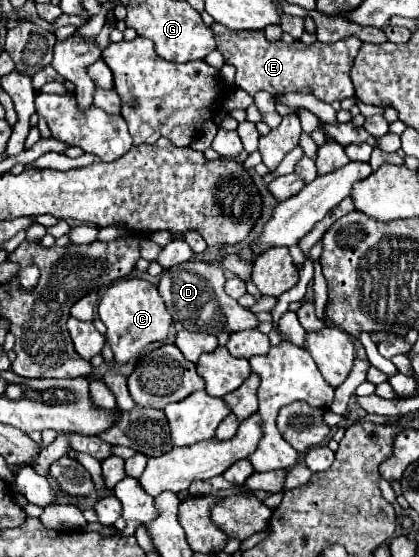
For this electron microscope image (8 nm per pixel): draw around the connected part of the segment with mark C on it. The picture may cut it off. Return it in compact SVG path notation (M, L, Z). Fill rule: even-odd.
M138 277L120 279L114 285L110 285L98 305L98 315L108 329L106 339L114 351L114 359L118 365L128 363L148 343L164 341L172 325L172 315L166 311L156 285Z

